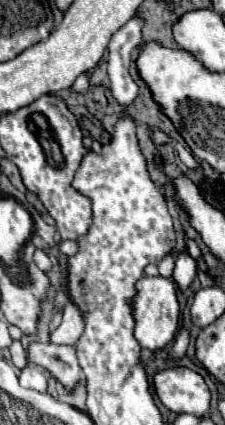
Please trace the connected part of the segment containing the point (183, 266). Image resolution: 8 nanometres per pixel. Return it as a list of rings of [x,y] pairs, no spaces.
[[[184,251],[176,257],[176,267],[174,267],[174,275],[172,279],[178,283],[180,289],[188,289],[194,281],[196,275],[196,261]]]

